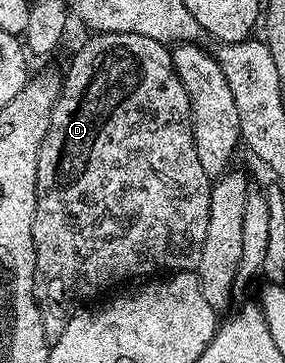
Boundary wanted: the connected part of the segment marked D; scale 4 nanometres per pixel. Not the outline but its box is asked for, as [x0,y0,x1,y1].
[33,32,211,342]

